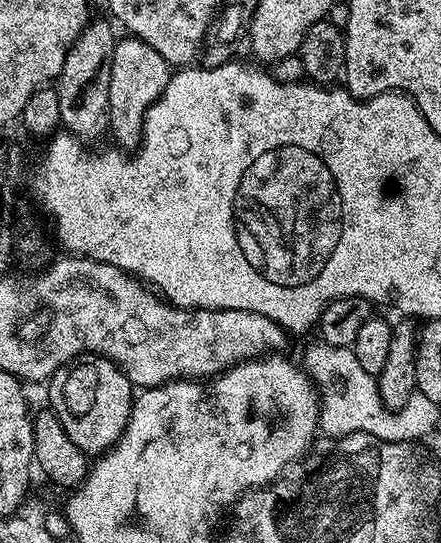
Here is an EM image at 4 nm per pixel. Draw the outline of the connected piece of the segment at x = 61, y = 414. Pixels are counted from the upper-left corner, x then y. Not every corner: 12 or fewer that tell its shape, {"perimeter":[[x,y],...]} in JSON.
{"perimeter":[[113,361],[75,364],[52,408],[82,453],[117,445],[132,386]]}

